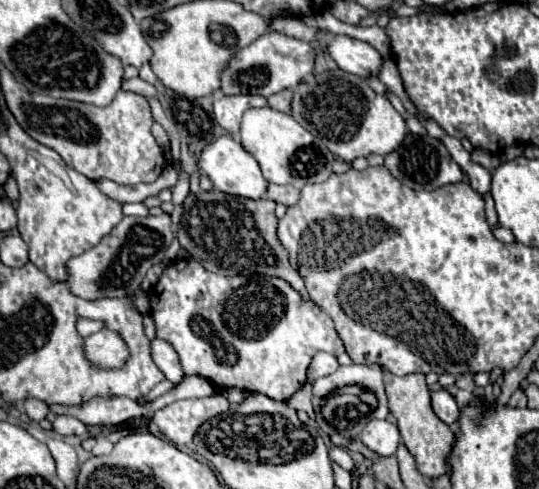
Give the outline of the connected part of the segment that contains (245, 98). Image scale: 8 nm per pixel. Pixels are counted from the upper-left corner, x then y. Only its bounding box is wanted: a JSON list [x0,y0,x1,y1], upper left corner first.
[214,95,268,135]

